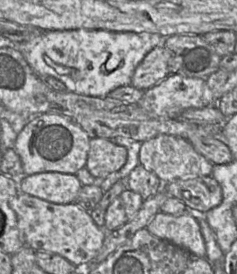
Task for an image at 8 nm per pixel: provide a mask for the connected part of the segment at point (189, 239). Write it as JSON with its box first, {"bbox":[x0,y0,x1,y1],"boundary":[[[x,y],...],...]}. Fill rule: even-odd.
{"bbox":[146,212,206,257],"boundary":[[[158,212],[146,227],[149,232],[198,257],[206,257],[206,246],[198,219],[190,212],[174,216]]]}

